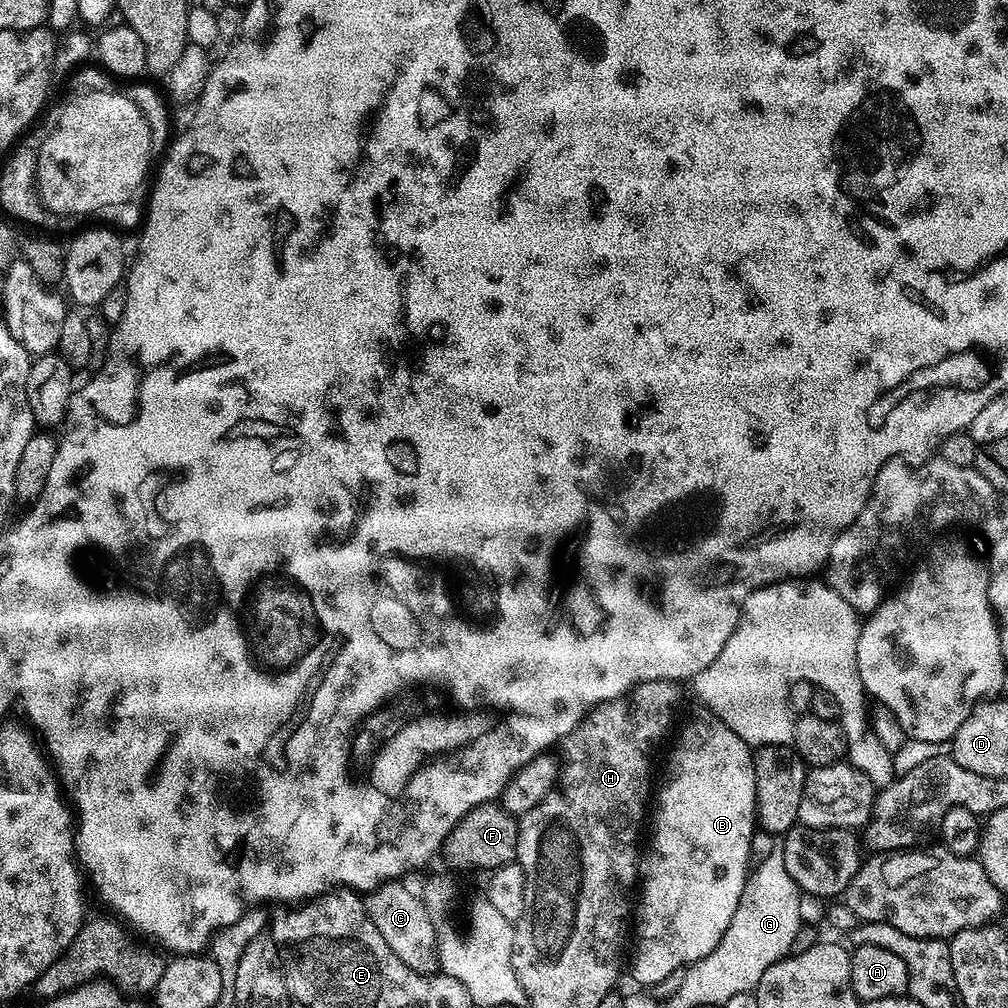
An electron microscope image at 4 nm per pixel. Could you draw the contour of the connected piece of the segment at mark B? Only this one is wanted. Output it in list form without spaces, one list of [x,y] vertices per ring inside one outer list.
[[[711,714],[696,716],[693,720],[688,720],[680,728],[680,733],[676,736],[676,741],[672,744],[672,749],[668,752],[668,761],[664,764],[664,772],[668,777],[664,780],[664,785],[660,788],[660,793],[656,796],[656,817],[652,820],[652,841],[648,844],[648,853],[643,853],[638,864],[638,900],[640,905],[634,908],[634,932],[640,939],[640,945],[636,948],[636,953],[632,956],[632,976],[640,984],[655,984],[660,986],[664,981],[669,981],[681,970],[687,969],[690,964],[697,964],[706,954],[718,946],[722,934],[730,926],[730,918],[734,918],[734,910],[738,910],[738,902],[742,898],[744,884],[748,880],[750,871],[750,861],[752,851],[750,850],[750,838],[753,832],[757,831],[758,821],[756,818],[756,779],[754,778],[754,766],[752,758],[753,749],[730,726],[726,726],[721,720],[717,720]]]

